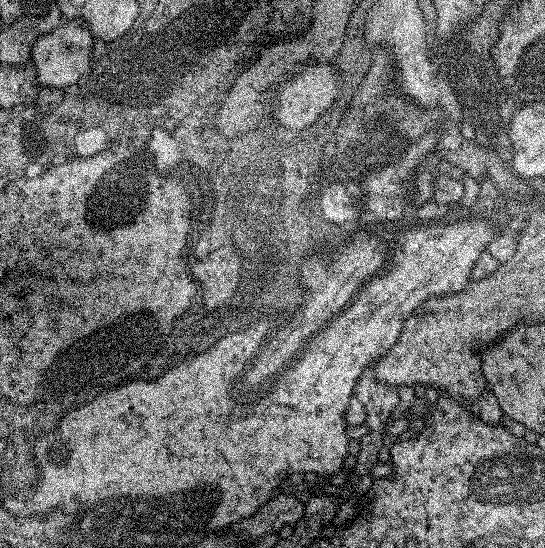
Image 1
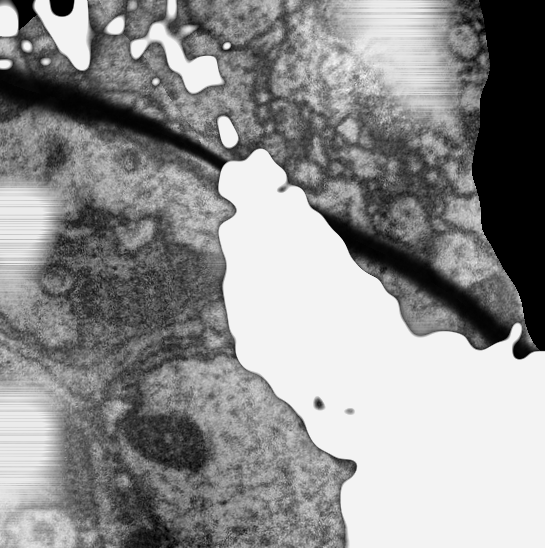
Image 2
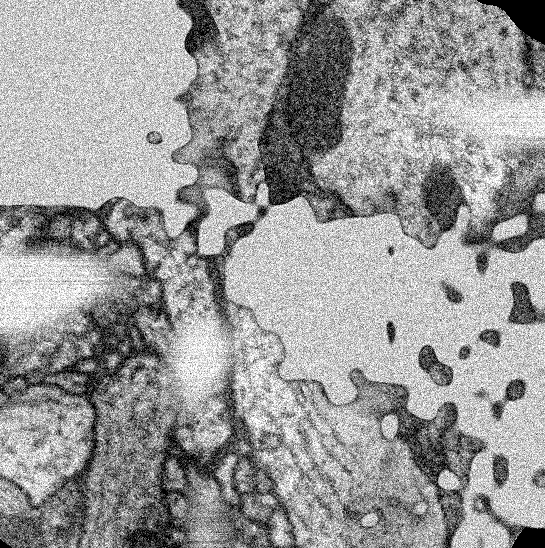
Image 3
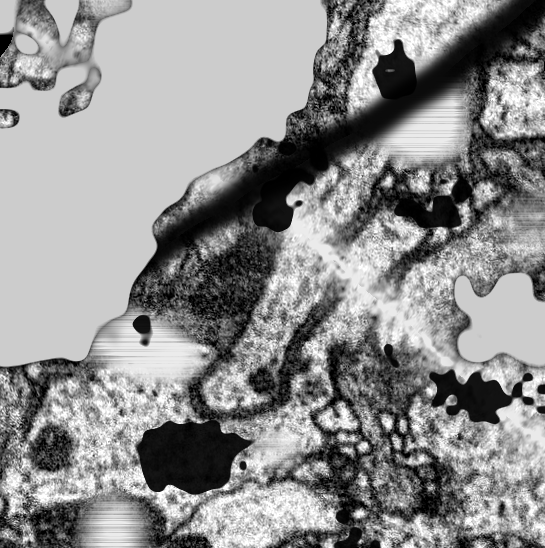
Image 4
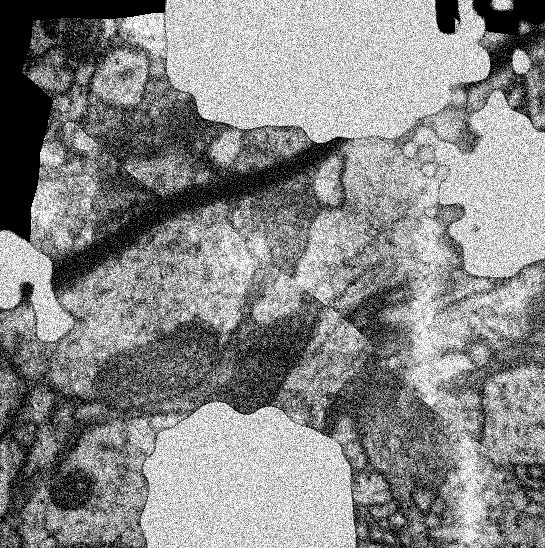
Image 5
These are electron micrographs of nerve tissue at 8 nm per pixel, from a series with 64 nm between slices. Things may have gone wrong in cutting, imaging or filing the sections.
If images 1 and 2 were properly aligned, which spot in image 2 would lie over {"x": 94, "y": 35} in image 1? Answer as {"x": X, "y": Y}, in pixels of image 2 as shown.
{"x": 25, "y": 510}

